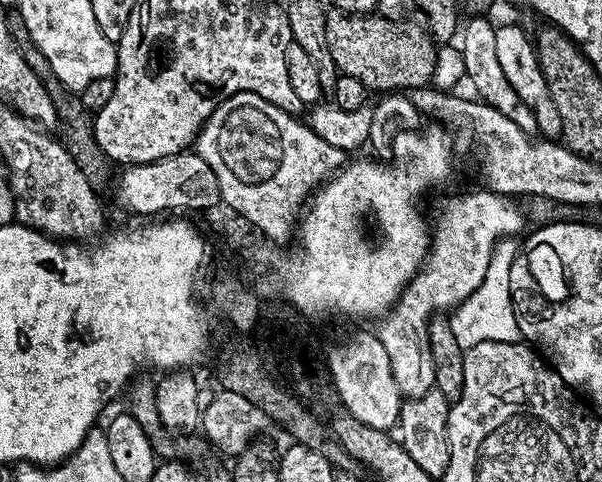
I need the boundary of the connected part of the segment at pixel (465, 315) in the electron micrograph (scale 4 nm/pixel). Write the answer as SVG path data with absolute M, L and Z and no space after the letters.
M499 240L492 251L491 263L484 274L484 281L476 288L457 308L449 314L452 332L456 335L456 342L464 350L476 347L476 343L512 343L523 340L522 332L516 319L516 311L510 294L510 276L512 275L512 263L520 252L517 240Z

